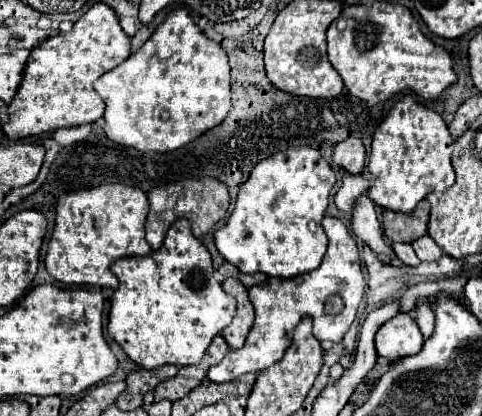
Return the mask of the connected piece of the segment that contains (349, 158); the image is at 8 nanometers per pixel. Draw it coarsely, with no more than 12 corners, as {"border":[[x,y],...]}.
{"border":[[360,138],[334,146],[334,164],[360,174],[366,148]]}

